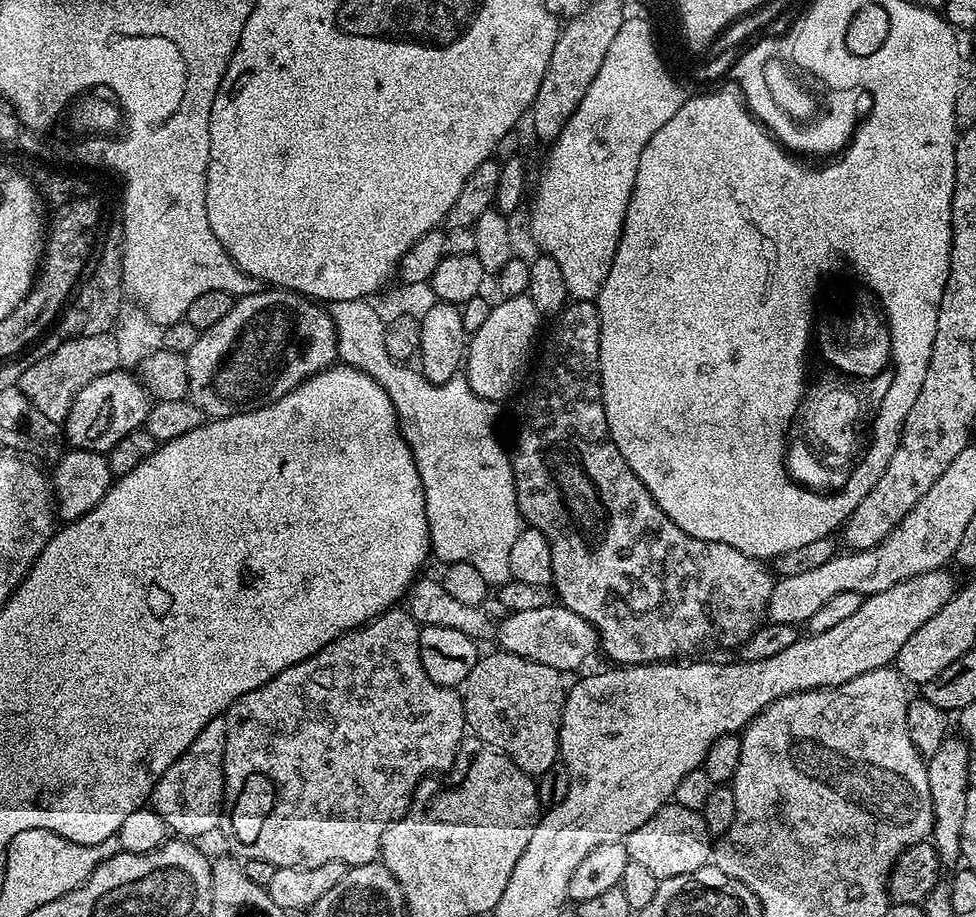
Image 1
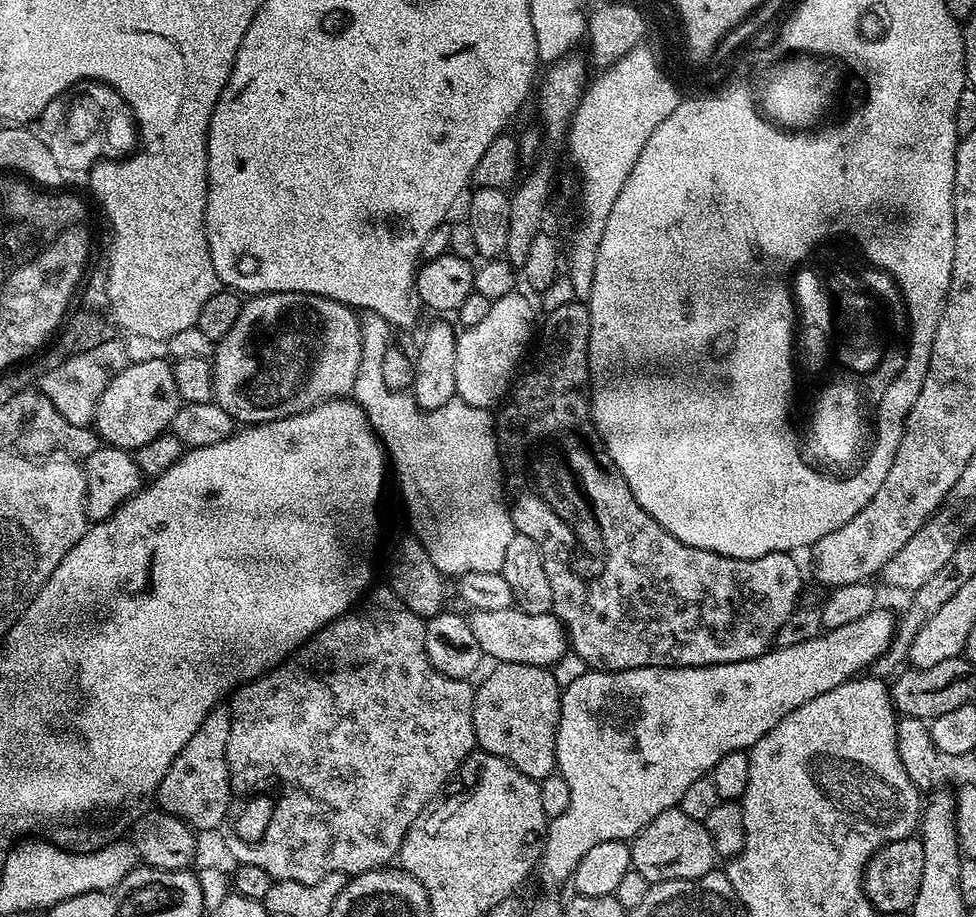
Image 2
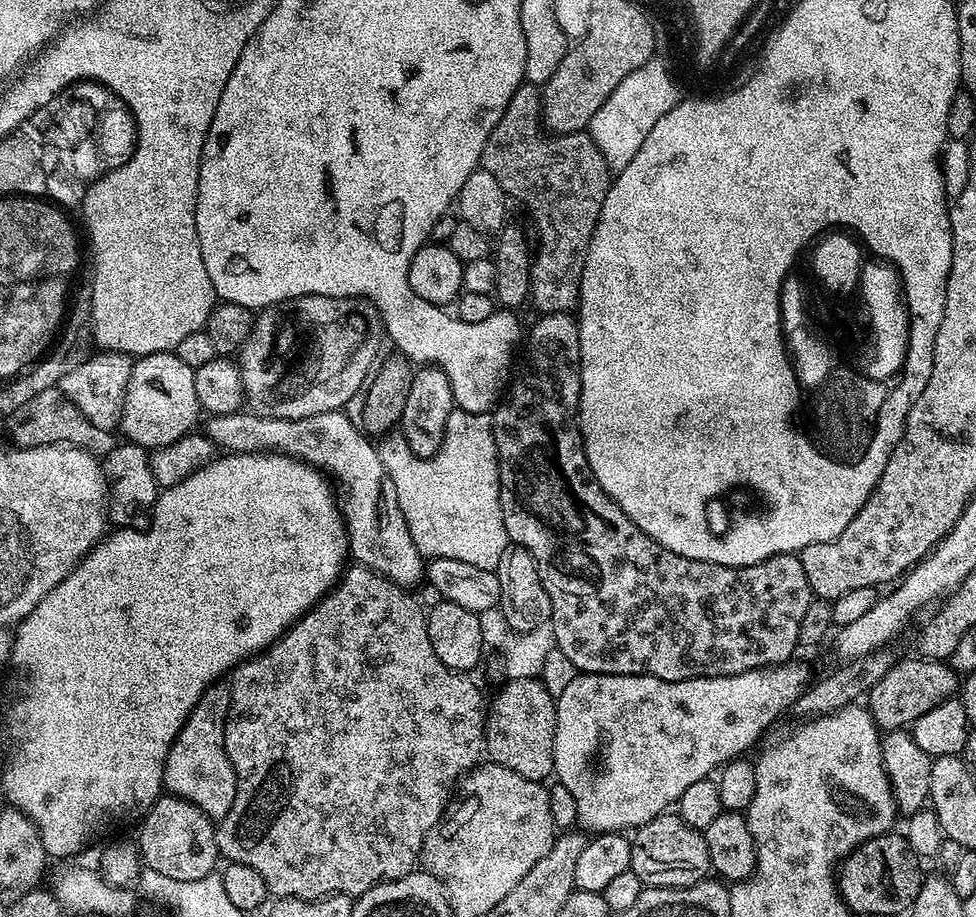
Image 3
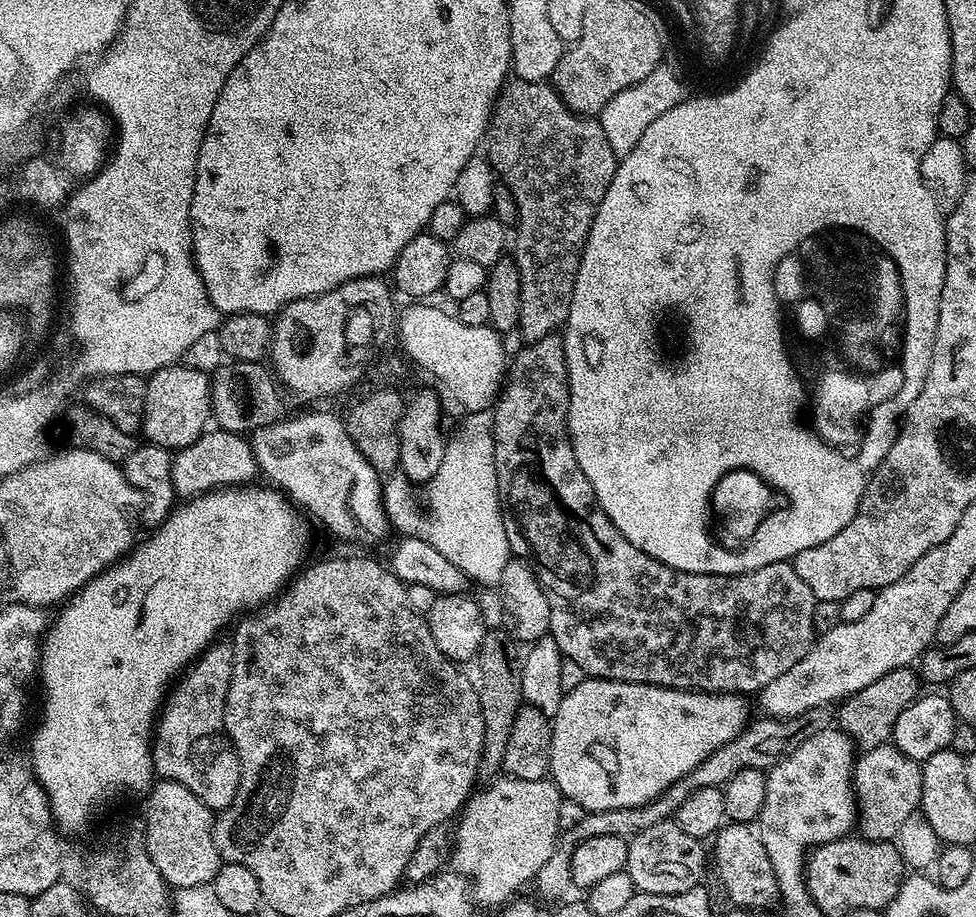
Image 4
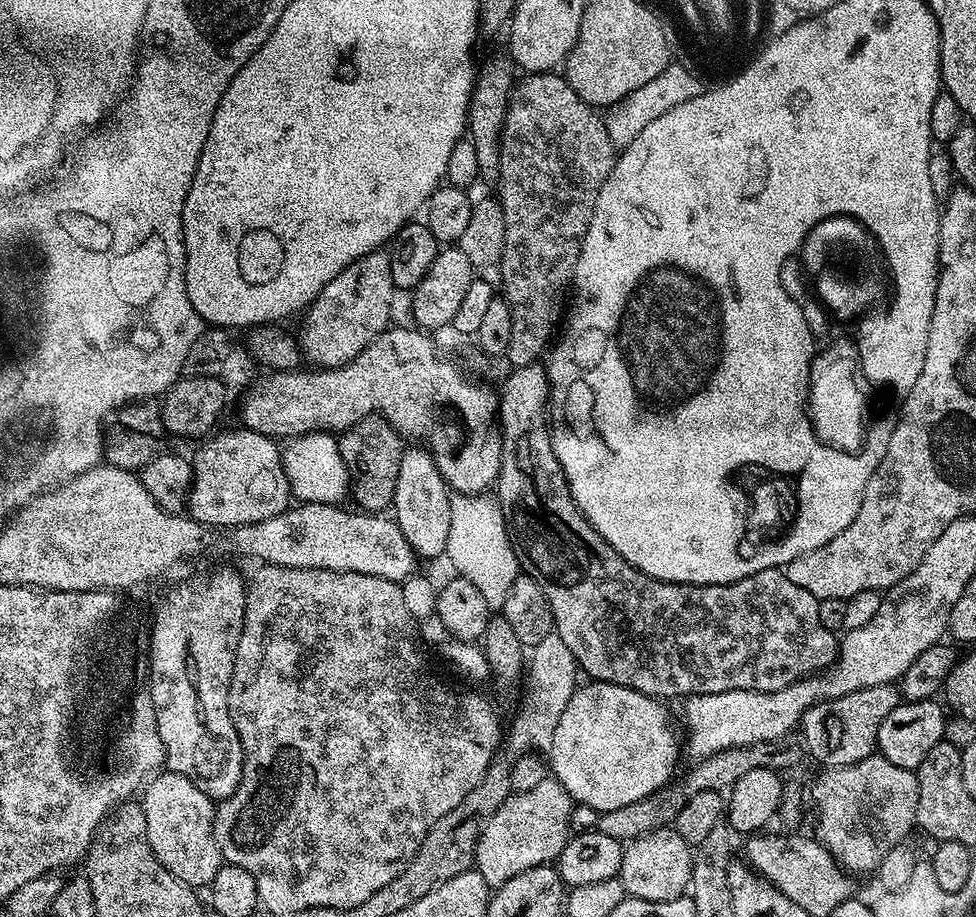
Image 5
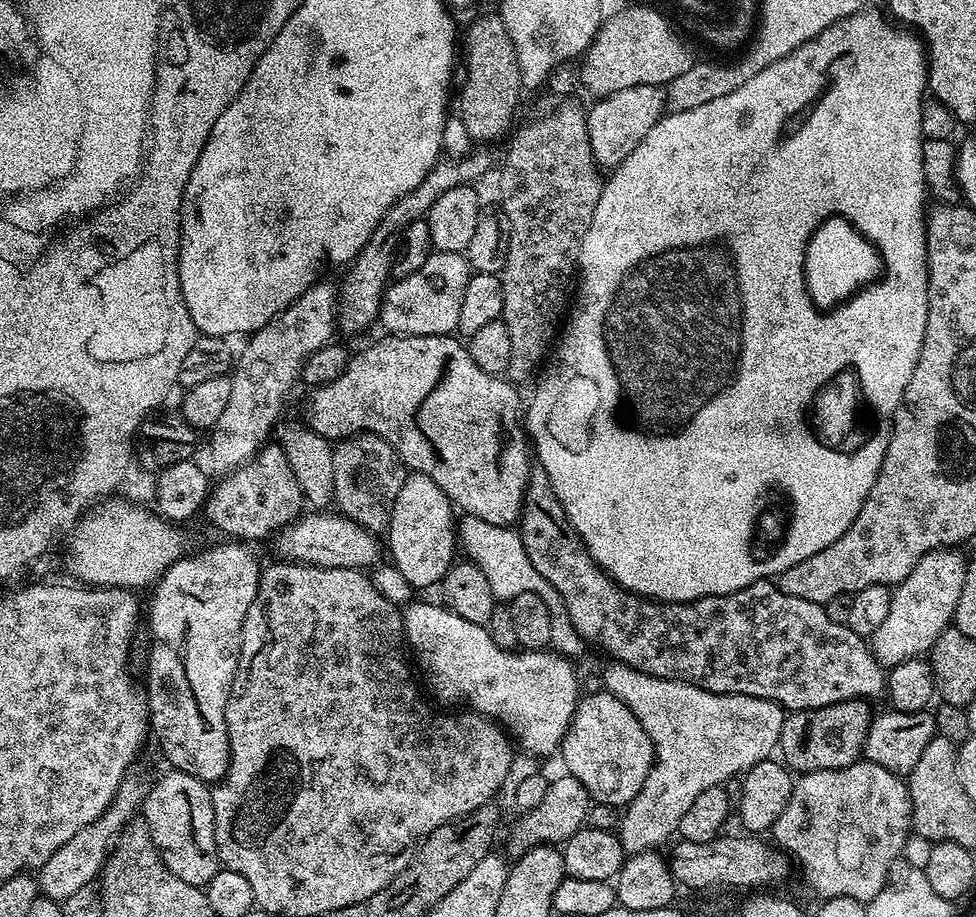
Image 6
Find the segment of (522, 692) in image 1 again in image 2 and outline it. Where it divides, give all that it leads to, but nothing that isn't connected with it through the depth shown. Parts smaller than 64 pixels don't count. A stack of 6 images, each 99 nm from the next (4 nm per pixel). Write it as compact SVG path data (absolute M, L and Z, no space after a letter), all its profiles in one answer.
M501 664L484 681L475 685L474 734L476 748L489 752L522 770L534 781L557 771L556 739L560 721L562 687L551 667L533 664Z

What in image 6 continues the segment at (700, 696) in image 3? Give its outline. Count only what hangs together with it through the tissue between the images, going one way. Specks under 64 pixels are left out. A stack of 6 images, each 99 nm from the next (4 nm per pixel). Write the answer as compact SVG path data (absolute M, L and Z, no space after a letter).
M607 690L587 694L577 703L572 725L564 735L563 756L564 764L568 767L565 768L567 775L578 778L578 782L582 782L582 786L586 786L586 790L592 795L593 801L617 806L627 806L638 794L638 790L642 790L654 763L652 739L646 734L646 730L642 730L642 722L638 722L631 710L613 692Z

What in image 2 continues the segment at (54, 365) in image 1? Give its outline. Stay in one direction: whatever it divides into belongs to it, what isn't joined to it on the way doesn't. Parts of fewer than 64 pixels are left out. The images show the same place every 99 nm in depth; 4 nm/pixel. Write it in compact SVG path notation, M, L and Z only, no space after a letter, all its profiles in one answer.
M110 336L93 349L76 353L60 365L43 373L39 377L38 388L68 422L73 423L74 426L87 428L93 423L102 390L127 364L129 360L125 341L120 338L116 340Z

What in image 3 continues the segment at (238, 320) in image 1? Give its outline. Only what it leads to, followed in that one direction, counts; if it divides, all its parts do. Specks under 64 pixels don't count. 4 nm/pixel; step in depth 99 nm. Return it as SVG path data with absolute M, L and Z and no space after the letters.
M303 296L259 309L253 328L238 351L245 405L257 416L287 420L341 411L361 395L381 355L380 336L382 340L380 311L369 300L355 296Z

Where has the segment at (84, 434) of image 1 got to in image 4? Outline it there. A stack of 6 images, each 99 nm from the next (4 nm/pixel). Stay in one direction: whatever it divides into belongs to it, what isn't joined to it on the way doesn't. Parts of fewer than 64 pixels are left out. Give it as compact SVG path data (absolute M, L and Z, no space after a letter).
M181 362L152 373L146 381L142 436L147 443L179 450L204 435L212 420L212 382L209 373L188 368Z

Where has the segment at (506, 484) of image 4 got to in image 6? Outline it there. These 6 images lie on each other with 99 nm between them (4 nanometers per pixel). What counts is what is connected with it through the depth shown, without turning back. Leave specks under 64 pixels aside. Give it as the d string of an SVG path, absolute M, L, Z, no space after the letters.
M539 466L531 469L528 478L528 489L524 491L524 508L520 511L518 531L522 542L526 546L526 554L530 554L530 562L534 562L534 570L538 570L538 574L542 574L542 578L546 578L546 582L550 582L550 586L554 586L554 590L558 590L558 593L562 594L562 599L566 604L566 609L569 611L574 630L577 631L583 641L589 645L597 644L606 655L612 656L608 658L611 658L615 663L630 666L642 674L657 676L659 680L680 680L684 684L693 684L707 692L730 696L753 696L763 700L772 700L789 713L830 706L832 703L846 702L847 700L872 702L875 701L875 696L883 697L885 695L887 687L886 668L876 659L869 641L865 637L854 634L854 630L850 630L846 624L839 624L831 620L826 615L824 605L806 602L806 598L794 598L794 594L782 594L782 590L771 579L755 580L754 583L746 586L740 592L698 598L697 600L692 600L689 604L666 604L658 600L650 600L643 596L638 596L635 592L627 592L589 554L583 538L576 533L574 526L568 520L568 515L564 513L562 502L556 496L552 484L548 481L548 475Z

